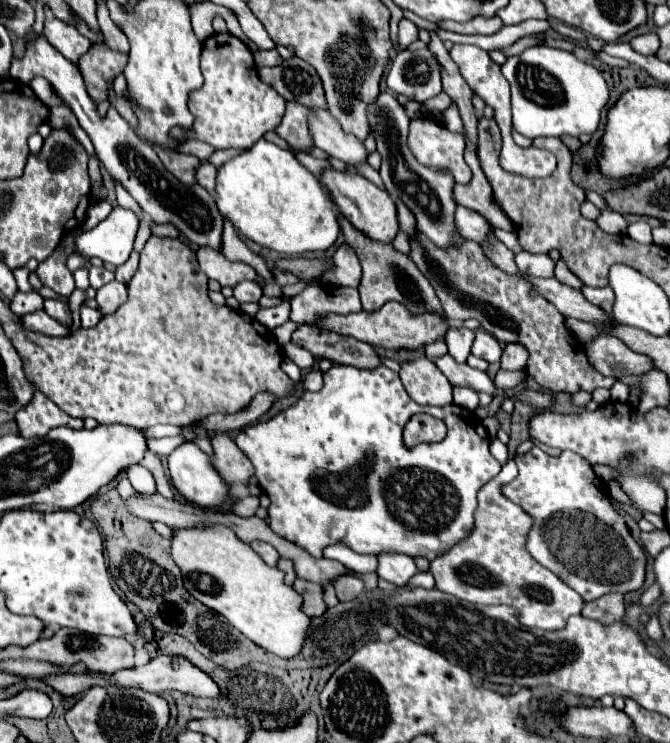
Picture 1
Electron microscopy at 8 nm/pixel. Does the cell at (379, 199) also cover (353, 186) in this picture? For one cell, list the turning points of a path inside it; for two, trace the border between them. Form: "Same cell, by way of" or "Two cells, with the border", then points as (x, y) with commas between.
Same cell, by way of (366, 195)

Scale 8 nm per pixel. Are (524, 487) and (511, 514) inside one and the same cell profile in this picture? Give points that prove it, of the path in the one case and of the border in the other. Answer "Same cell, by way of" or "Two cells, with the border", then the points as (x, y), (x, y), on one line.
Two cells, with the border (514, 462), (518, 468), (518, 476), (512, 482), (504, 483), (500, 489), (511, 502), (520, 506), (533, 519), (533, 525), (527, 537)

